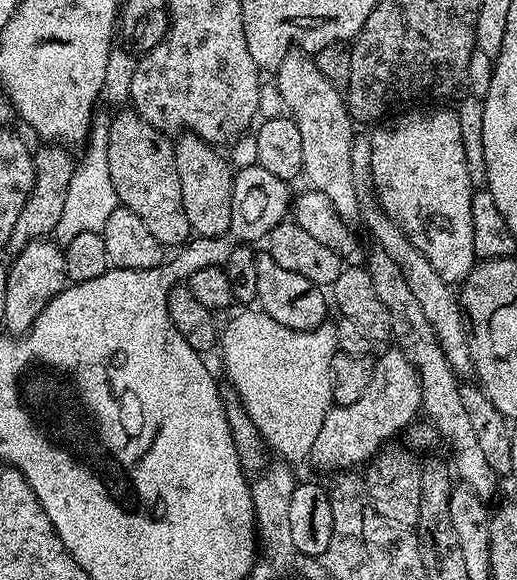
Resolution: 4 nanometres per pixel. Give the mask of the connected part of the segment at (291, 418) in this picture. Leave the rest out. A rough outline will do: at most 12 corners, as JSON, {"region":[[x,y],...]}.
{"region":[[223,328],[225,377],[285,462],[331,407],[336,331]]}

